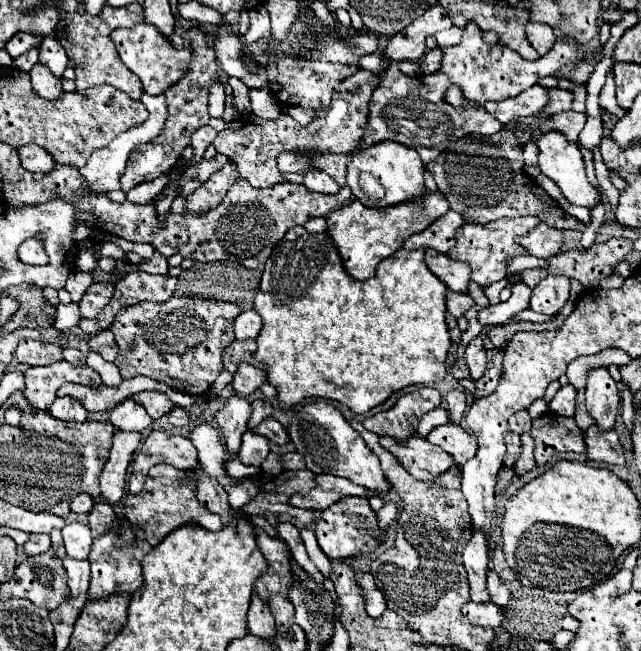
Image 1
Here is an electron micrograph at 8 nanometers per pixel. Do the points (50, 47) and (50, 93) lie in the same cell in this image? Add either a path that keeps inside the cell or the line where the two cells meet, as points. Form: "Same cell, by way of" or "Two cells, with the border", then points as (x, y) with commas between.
Two cells, with the border (39, 62), (42, 65), (48, 67), (48, 69), (56, 77), (62, 78)

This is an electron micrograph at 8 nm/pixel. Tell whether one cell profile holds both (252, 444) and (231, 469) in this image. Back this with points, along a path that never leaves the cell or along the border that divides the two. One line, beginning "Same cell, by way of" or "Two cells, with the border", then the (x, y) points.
Two cells, with the border (237, 456), (237, 458), (244, 465), (251, 465), (255, 468), (262, 468)

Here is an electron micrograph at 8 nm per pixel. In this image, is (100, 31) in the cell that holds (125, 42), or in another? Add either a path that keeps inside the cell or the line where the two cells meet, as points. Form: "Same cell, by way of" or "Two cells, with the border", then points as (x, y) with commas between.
Two cells, with the border (144, 22), (134, 25), (134, 27), (116, 29), (111, 34), (112, 41), (114, 41), (116, 49), (120, 54), (120, 59), (141, 81), (144, 95)

